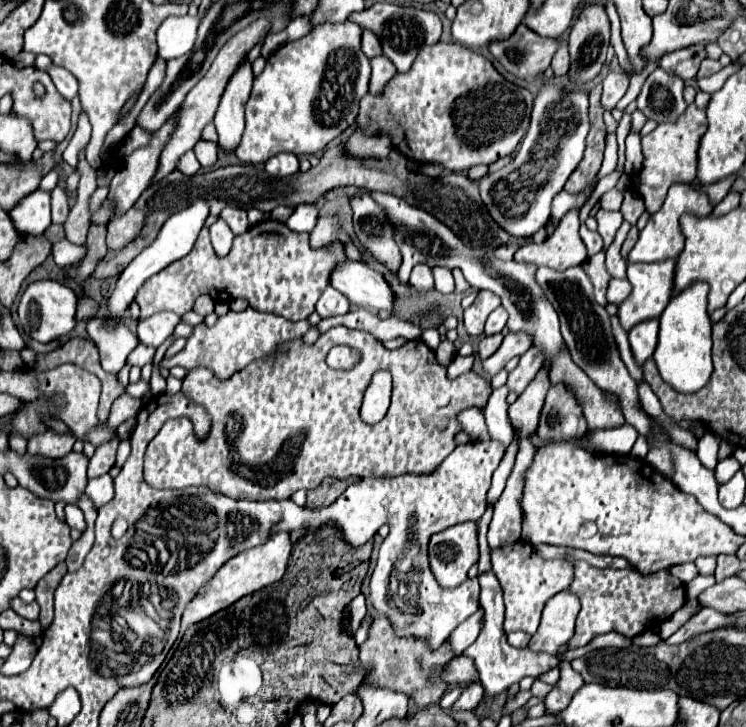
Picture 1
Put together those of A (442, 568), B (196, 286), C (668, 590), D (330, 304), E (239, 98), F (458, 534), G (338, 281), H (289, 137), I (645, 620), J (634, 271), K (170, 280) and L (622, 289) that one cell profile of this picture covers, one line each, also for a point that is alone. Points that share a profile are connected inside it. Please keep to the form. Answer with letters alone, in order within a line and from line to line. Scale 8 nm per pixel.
A F
B K
C I
D
E
G
H
J
L

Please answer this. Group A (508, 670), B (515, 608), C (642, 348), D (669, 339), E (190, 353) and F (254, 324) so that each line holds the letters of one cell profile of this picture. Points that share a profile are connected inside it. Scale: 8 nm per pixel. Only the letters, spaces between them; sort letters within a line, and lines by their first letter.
A
B
C
D
E F

